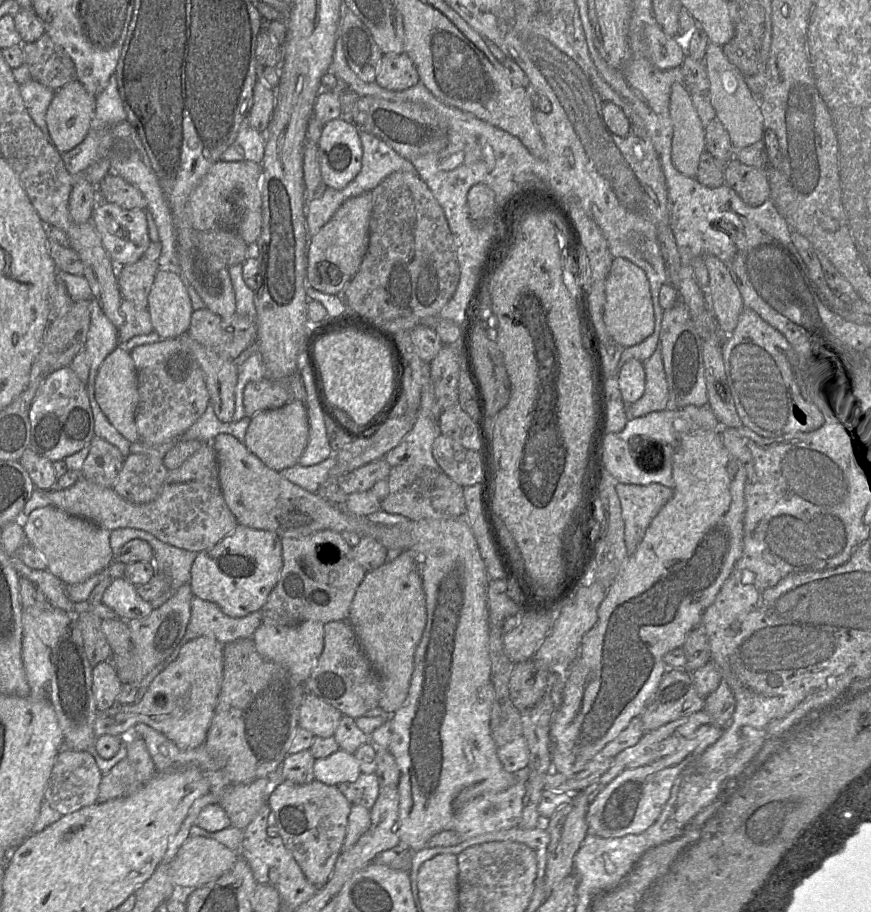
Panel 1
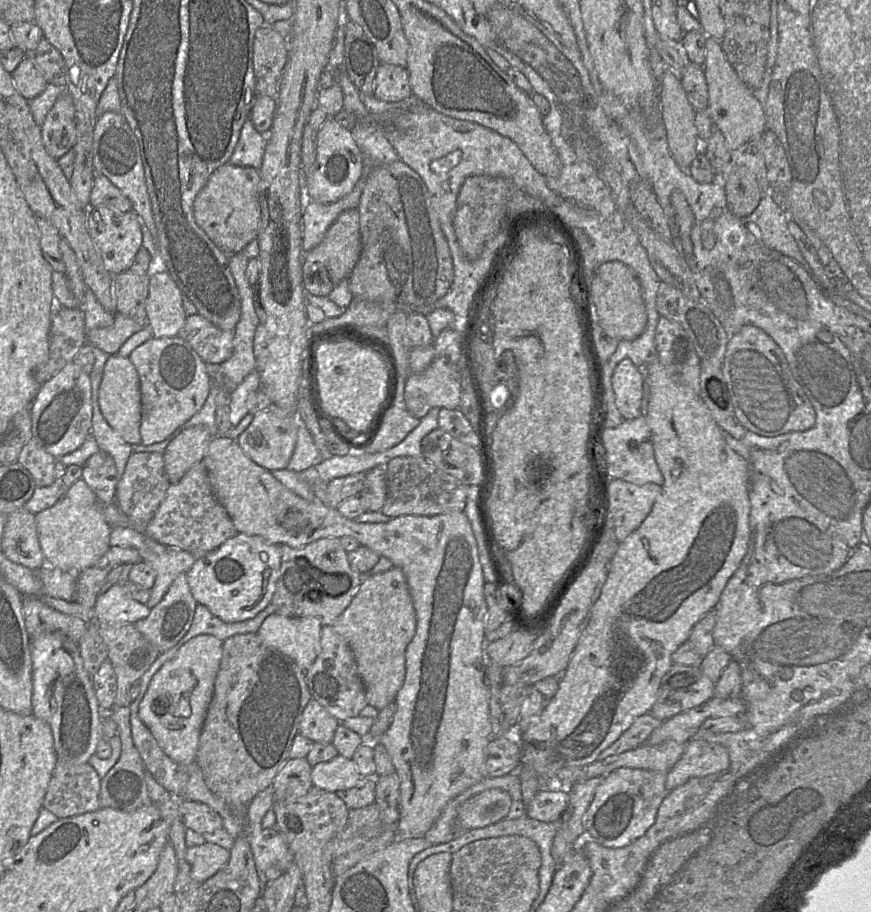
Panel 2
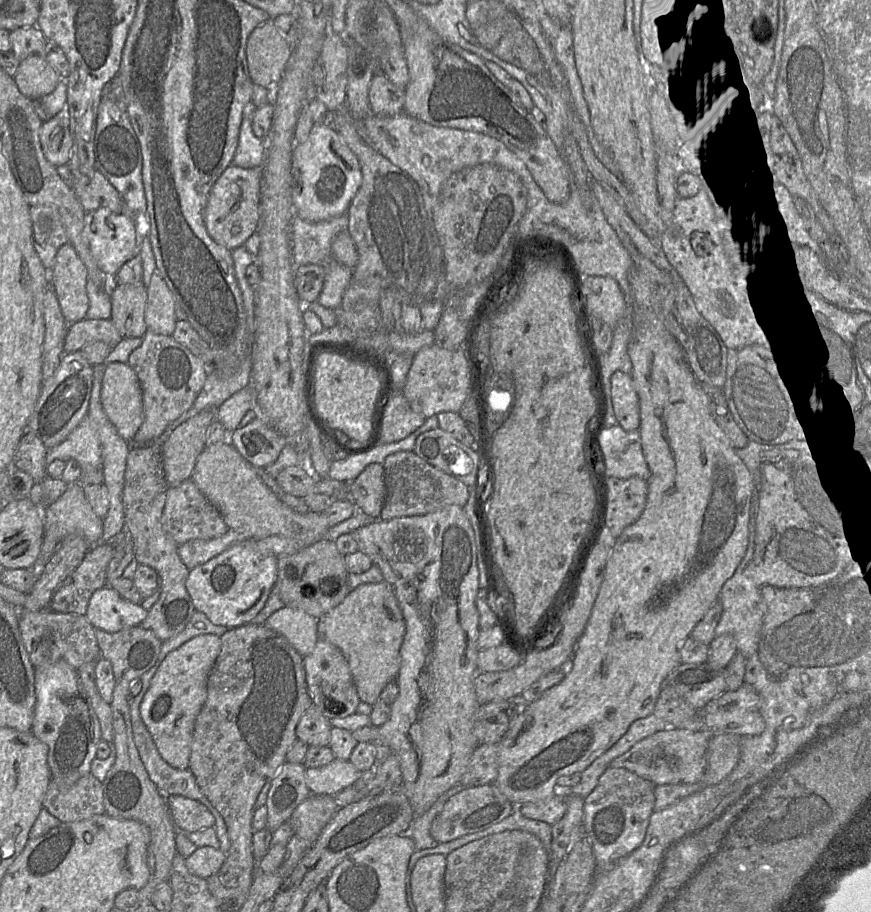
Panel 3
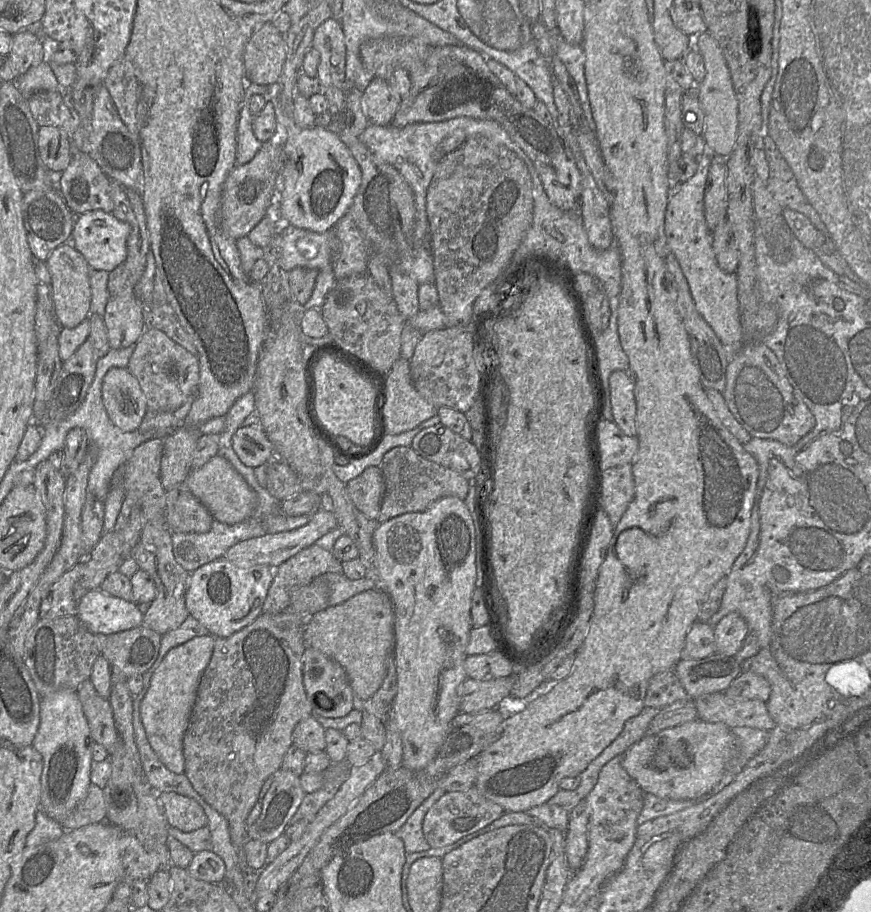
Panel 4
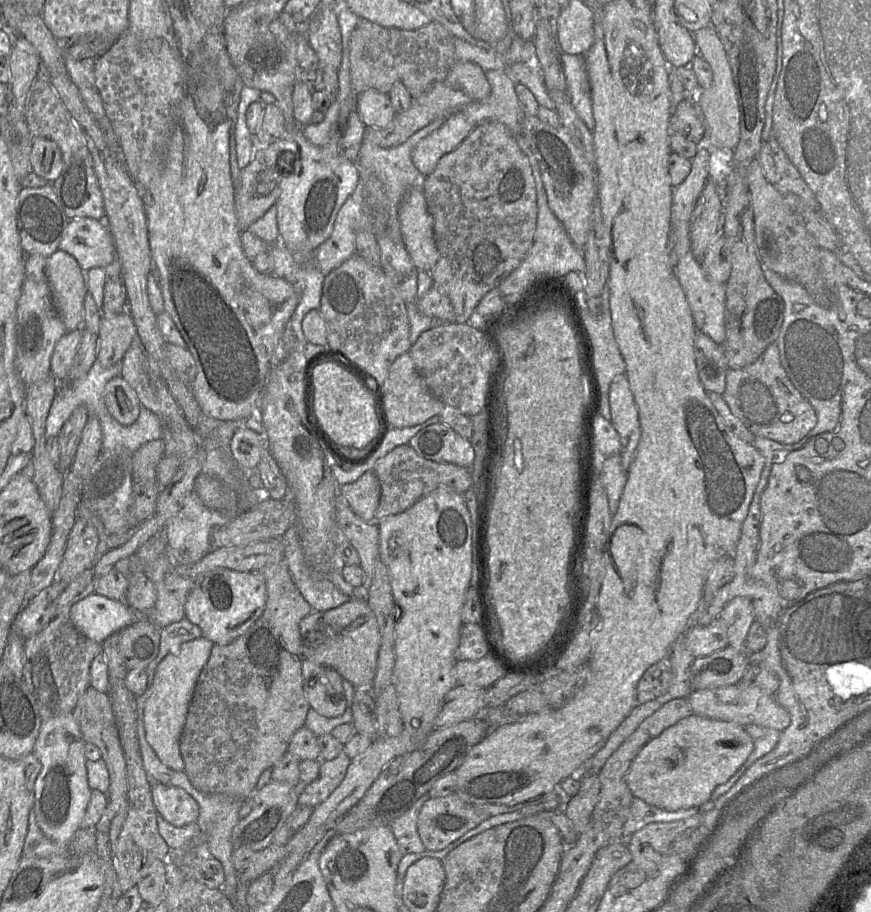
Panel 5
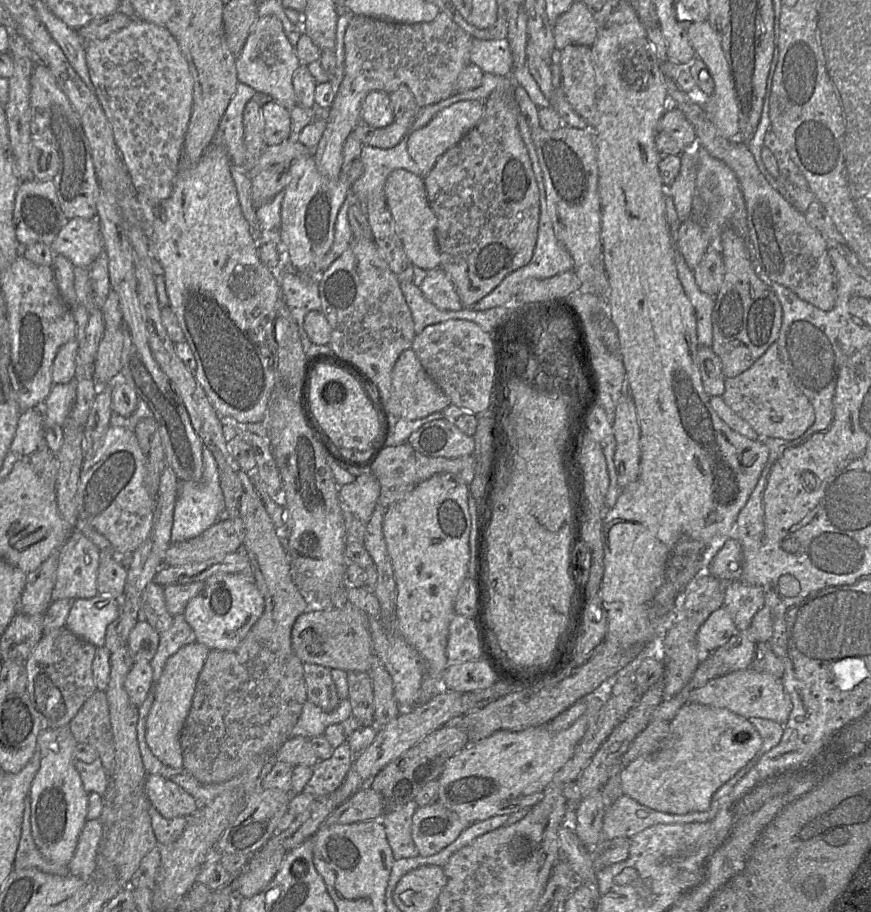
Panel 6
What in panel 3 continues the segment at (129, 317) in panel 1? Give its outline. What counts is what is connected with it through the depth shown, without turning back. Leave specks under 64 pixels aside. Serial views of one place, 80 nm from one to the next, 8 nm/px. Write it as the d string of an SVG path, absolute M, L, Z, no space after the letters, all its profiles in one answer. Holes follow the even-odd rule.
M83 319L68 326L64 339L64 353L79 351L93 341L102 341L113 348L122 339L110 319Z

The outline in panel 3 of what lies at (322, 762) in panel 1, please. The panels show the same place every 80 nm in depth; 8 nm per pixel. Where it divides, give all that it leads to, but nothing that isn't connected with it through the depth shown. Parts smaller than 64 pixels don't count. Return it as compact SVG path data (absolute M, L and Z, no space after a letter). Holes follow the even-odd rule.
M335 758L325 766L306 769L305 781L311 794L335 796L354 785L361 774L349 760Z

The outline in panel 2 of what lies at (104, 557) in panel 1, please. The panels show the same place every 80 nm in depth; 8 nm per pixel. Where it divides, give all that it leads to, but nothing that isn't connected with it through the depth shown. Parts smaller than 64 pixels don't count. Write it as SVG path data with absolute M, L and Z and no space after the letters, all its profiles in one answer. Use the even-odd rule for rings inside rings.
M83 479L74 482L50 508L35 514L36 528L46 565L65 572L79 573L95 564L110 548L111 527L105 521L100 504Z

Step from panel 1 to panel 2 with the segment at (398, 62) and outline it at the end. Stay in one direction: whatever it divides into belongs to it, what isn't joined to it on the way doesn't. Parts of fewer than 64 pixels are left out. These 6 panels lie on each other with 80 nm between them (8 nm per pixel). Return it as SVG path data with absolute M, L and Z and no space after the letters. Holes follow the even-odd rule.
M380 63L373 84L373 96L385 102L398 102L411 95L406 67Z

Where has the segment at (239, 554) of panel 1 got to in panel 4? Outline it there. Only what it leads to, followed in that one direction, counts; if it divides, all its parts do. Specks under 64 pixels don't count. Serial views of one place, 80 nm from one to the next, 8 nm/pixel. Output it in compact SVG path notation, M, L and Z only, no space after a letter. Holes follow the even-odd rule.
M223 557L190 573L186 608L189 615L204 625L215 638L231 636L251 624L262 613L274 578L274 568L270 566L241 568Z

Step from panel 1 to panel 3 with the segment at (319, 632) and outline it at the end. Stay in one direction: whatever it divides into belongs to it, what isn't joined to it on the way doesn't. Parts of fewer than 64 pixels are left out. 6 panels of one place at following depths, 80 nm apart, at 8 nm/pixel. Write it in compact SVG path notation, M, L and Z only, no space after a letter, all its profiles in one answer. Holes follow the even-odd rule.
M283 607L274 612L264 625L284 636L304 658L312 653L319 640L317 623L317 618L302 610Z

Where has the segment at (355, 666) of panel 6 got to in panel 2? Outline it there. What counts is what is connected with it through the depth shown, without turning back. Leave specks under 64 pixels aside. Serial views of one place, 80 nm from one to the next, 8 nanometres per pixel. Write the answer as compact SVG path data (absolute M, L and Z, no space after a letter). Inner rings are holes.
M398 567L363 580L349 606L331 625L348 643L369 705L378 710L395 701L405 678L405 652L417 620L406 577Z

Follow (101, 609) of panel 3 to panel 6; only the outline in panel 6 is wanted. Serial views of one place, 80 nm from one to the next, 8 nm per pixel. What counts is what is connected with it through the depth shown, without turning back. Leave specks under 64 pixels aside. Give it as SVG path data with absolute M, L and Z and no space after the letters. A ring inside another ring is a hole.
M97 594L89 599L75 599L65 627L95 647L104 647L106 628L119 616L117 599Z

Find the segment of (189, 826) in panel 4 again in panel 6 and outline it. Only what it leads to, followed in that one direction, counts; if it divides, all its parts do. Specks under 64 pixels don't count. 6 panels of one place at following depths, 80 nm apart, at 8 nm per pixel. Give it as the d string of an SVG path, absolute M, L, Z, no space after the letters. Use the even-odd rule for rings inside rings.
M158 774L146 775L145 793L149 802L166 819L189 817L198 810L192 795Z

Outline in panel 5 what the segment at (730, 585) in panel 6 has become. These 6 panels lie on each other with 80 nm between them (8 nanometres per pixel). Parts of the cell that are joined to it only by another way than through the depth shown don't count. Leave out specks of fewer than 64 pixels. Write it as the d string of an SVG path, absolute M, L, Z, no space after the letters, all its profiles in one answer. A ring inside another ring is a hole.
M744 596L731 599L722 609L719 618L727 628L728 646L744 649L749 628L755 620L751 600Z

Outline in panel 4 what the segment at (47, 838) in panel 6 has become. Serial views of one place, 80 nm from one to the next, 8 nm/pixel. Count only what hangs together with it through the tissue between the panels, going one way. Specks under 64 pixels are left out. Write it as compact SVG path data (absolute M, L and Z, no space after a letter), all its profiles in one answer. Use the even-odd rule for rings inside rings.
M60 690L41 697L40 724L33 741L43 758L39 810L60 824L87 796L91 783L92 742L77 691Z

